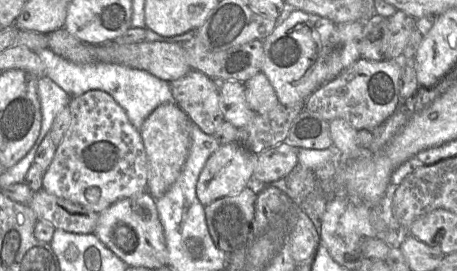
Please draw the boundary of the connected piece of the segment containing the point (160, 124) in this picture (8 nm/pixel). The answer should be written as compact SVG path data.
M176 103L159 105L144 120L140 134L147 156L147 191L154 199L162 197L179 177L191 145L192 124L188 115Z

